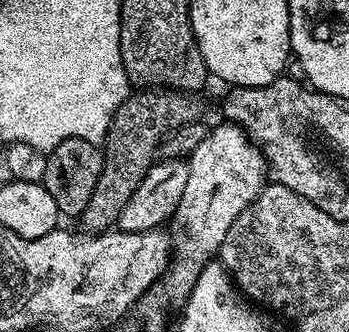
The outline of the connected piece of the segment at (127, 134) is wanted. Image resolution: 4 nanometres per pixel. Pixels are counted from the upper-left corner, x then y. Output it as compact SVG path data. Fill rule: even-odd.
M141 88L130 93L115 112L103 143L103 172L99 172L99 184L87 200L87 208L79 215L80 229L90 234L102 234L117 226L119 216L131 200L131 192L139 188L143 176L153 167L159 147L167 135L183 124L196 122L202 117L201 106L192 102L188 93L168 88Z

